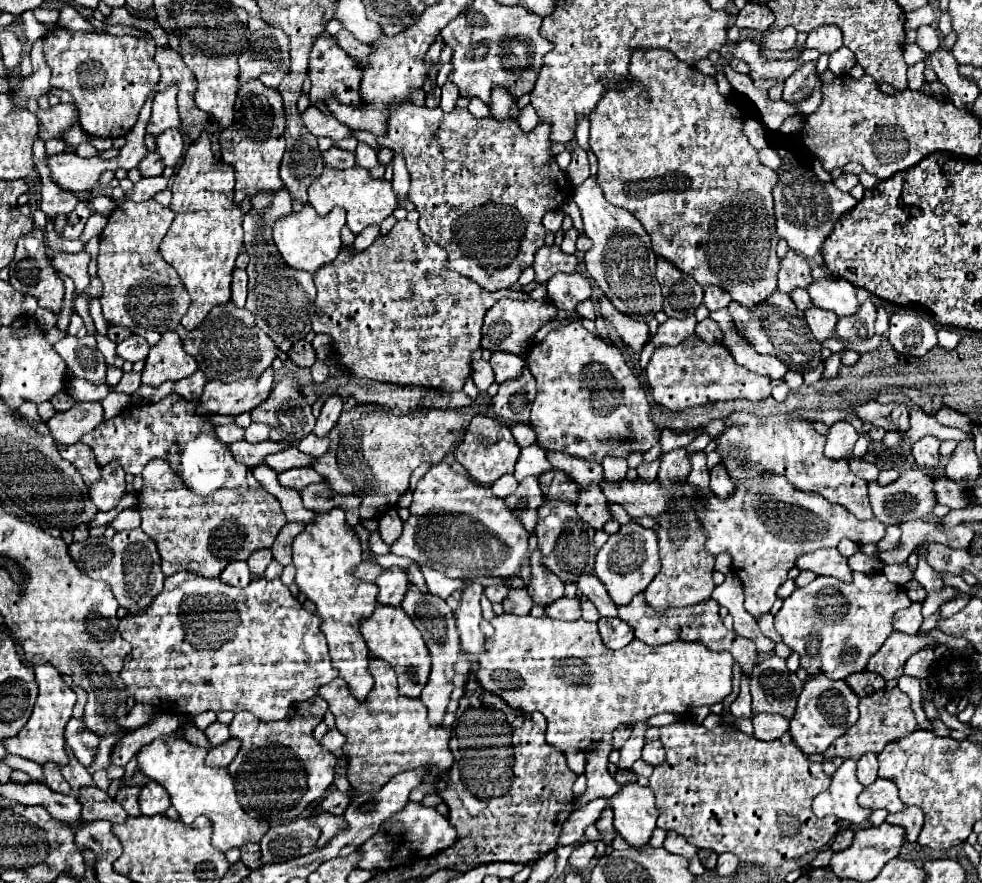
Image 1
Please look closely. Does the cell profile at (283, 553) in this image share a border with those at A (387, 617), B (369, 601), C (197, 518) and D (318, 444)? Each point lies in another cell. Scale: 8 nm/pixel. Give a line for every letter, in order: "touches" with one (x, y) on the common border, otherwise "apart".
A: apart
B: touches (293, 541)
C: touches (277, 534)
D: apart

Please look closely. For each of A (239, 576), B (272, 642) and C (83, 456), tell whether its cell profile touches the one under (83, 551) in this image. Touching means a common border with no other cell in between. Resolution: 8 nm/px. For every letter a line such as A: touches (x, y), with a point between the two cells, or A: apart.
A: apart
B: touches (151, 601)
C: apart

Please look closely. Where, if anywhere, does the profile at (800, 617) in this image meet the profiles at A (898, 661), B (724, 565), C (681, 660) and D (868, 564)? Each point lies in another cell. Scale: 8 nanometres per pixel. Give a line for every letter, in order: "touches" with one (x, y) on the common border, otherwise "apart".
A: touches (878, 650)
B: apart
C: apart
D: touches (866, 572)

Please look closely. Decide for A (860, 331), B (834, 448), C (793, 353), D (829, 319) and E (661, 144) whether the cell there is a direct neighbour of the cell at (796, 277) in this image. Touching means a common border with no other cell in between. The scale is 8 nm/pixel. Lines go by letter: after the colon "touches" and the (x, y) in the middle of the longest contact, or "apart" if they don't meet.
A: apart
B: apart
C: touches (783, 292)
D: apart
E: touches (777, 275)

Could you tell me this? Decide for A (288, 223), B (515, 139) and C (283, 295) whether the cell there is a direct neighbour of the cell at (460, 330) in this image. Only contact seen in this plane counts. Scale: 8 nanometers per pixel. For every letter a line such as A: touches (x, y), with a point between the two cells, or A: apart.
A: touches (329, 262)
B: touches (453, 269)
C: touches (314, 300)

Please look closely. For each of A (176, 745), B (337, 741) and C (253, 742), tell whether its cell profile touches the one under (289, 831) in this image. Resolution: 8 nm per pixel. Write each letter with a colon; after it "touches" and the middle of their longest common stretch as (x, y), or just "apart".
A: touches (264, 834)
B: apart
C: touches (285, 822)

